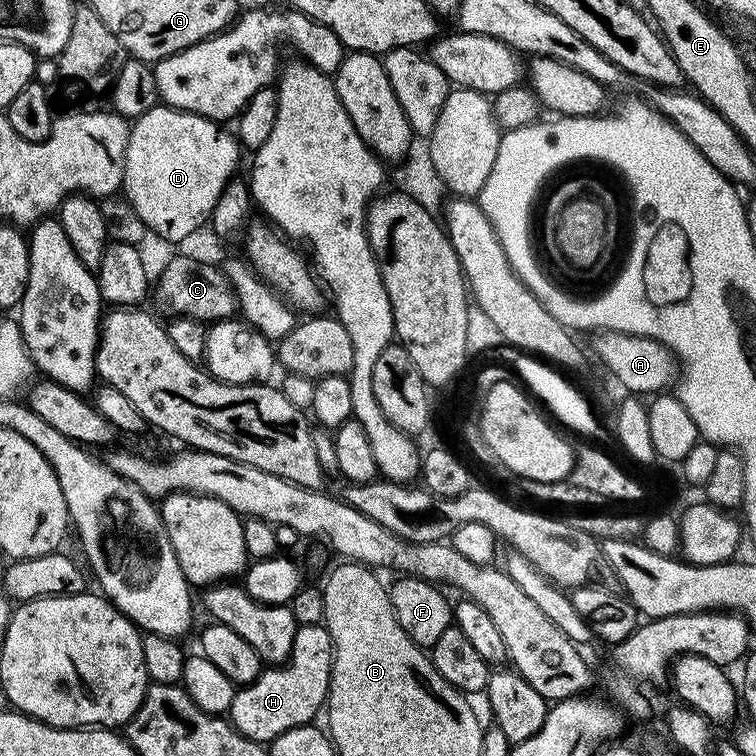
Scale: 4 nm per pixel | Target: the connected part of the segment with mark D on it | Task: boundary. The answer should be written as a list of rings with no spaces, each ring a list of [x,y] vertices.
[[[157,106],[146,110],[141,116],[135,117],[131,121],[128,129],[128,145],[126,146],[126,158],[124,159],[124,182],[122,185],[123,195],[138,210],[138,218],[146,225],[149,233],[154,237],[161,236],[164,240],[184,240],[187,236],[192,236],[200,227],[205,227],[206,221],[211,217],[214,206],[222,194],[222,190],[227,186],[228,181],[237,175],[236,163],[240,160],[242,145],[231,131],[220,132],[221,125],[215,120],[208,120],[205,116],[195,116],[193,112],[181,112],[179,108],[169,108],[167,106]]]

